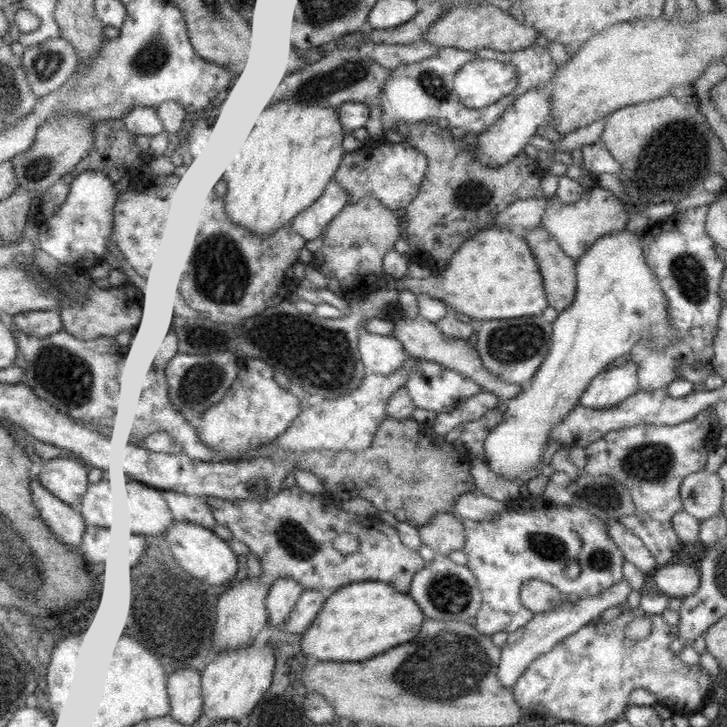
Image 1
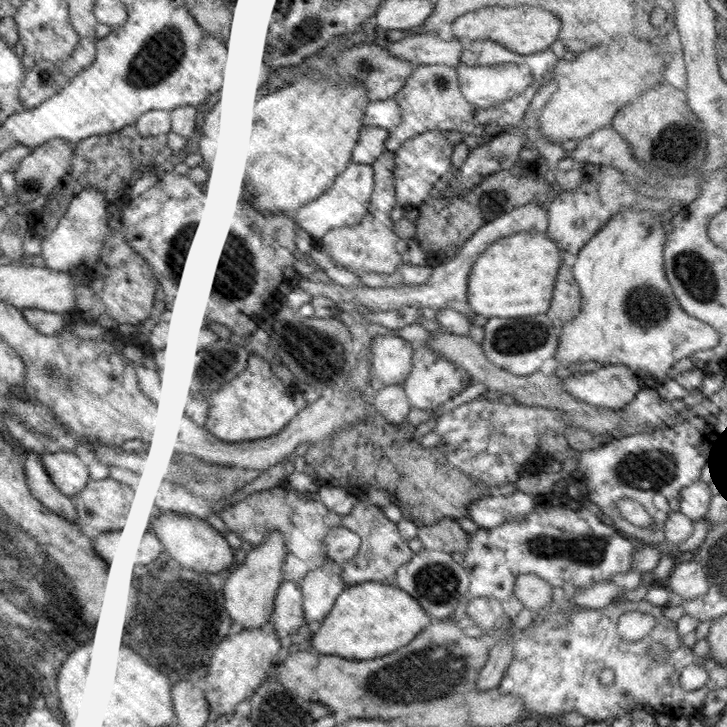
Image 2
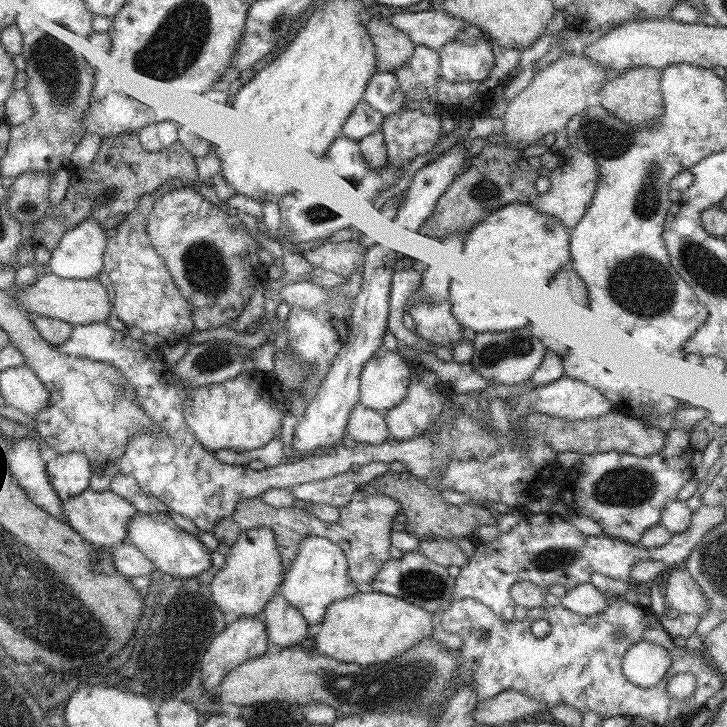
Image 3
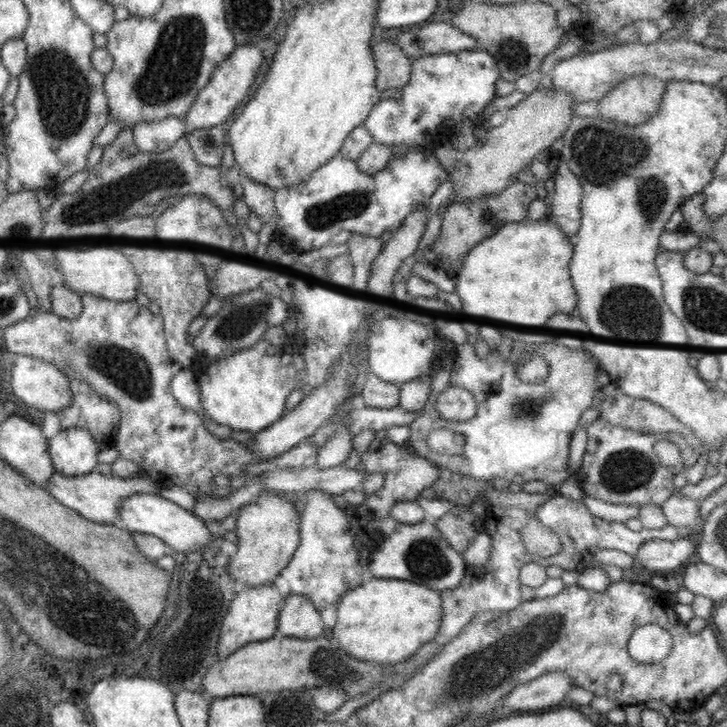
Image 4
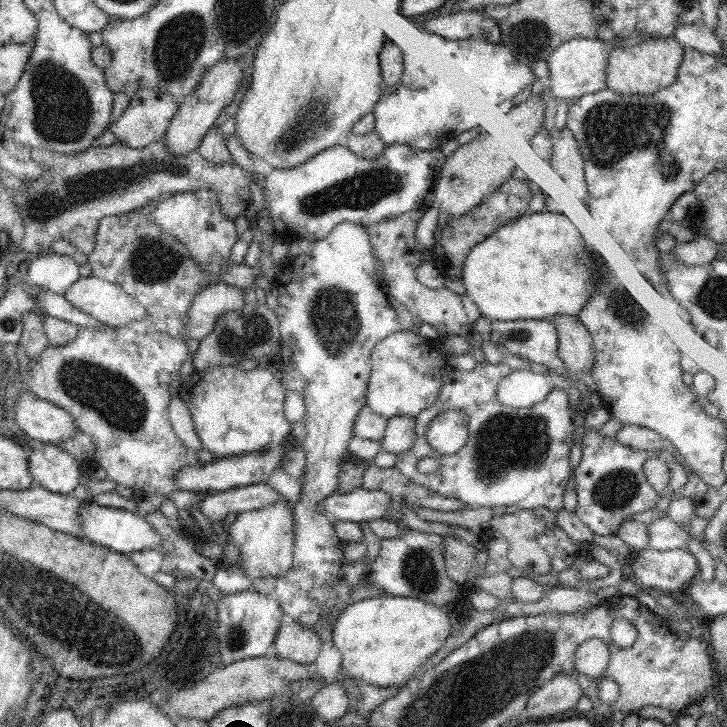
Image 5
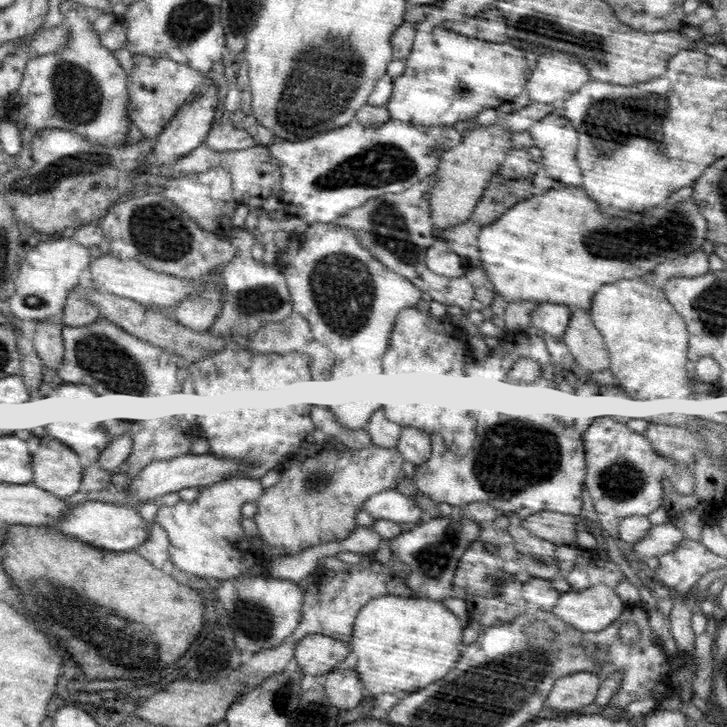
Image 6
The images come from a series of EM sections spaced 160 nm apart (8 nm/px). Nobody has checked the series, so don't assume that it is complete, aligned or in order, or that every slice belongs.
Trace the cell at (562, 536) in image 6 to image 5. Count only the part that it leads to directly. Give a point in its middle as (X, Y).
(520, 530)

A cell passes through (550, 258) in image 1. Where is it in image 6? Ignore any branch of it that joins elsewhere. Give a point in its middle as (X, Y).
(583, 341)

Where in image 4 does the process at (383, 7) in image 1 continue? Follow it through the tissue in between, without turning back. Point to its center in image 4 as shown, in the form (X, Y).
(410, 5)

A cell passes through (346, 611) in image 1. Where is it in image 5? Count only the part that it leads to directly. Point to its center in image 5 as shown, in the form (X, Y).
(383, 640)

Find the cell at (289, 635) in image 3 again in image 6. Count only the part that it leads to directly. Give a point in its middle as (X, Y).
(316, 654)

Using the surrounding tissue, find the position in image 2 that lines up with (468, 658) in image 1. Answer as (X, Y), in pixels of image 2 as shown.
(460, 656)

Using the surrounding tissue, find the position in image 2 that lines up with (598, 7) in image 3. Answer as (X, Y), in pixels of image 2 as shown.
(618, 16)

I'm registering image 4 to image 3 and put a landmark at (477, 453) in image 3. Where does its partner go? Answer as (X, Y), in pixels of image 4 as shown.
(491, 416)

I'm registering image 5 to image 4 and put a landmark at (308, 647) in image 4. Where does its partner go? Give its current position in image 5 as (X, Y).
(299, 664)

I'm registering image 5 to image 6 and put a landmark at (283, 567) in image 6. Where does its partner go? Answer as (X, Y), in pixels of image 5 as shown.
(273, 571)

